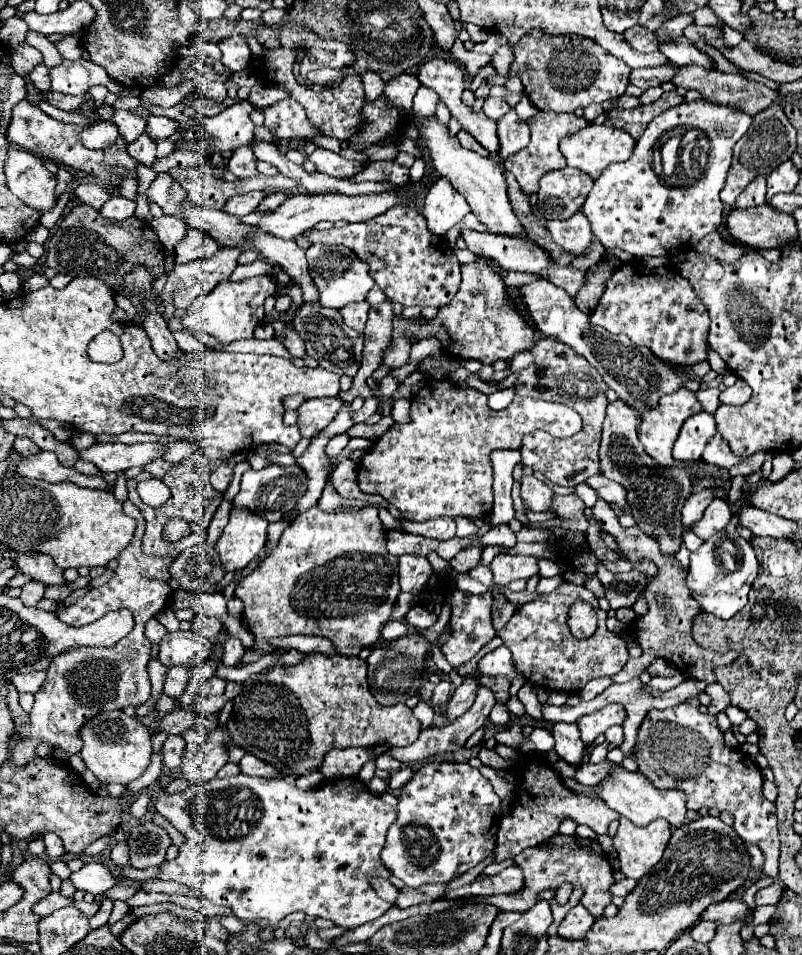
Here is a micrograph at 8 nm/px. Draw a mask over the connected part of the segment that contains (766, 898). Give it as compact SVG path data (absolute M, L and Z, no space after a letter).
M773 882L771 886L761 888L755 894L755 902L757 904L777 904L781 900L781 894L783 894L783 886L779 882Z

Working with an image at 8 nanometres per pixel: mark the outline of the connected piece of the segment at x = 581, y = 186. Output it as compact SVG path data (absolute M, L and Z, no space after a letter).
M561 168L547 172L541 178L539 188L539 212L545 220L567 220L585 202L585 196L593 188L593 180L577 168Z

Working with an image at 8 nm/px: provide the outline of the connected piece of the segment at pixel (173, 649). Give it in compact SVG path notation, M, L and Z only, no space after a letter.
M189 630L189 632L169 632L159 642L159 662L163 666L187 666L195 668L203 664L211 654L211 642L203 638L201 634Z

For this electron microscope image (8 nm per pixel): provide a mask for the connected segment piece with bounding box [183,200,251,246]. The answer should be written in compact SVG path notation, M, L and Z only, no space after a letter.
M189 200L183 202L183 216L189 226L209 232L219 244L245 244L245 236L251 236L251 226L239 222L237 216L225 214L223 210L195 206Z

